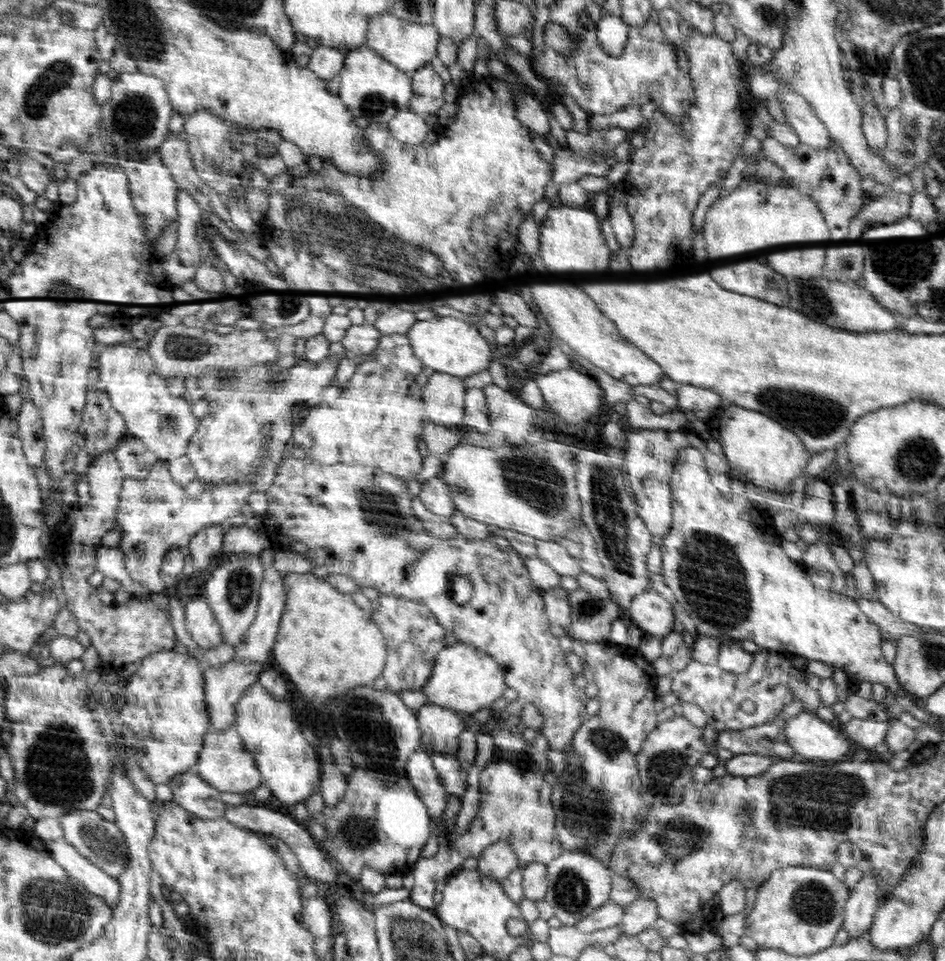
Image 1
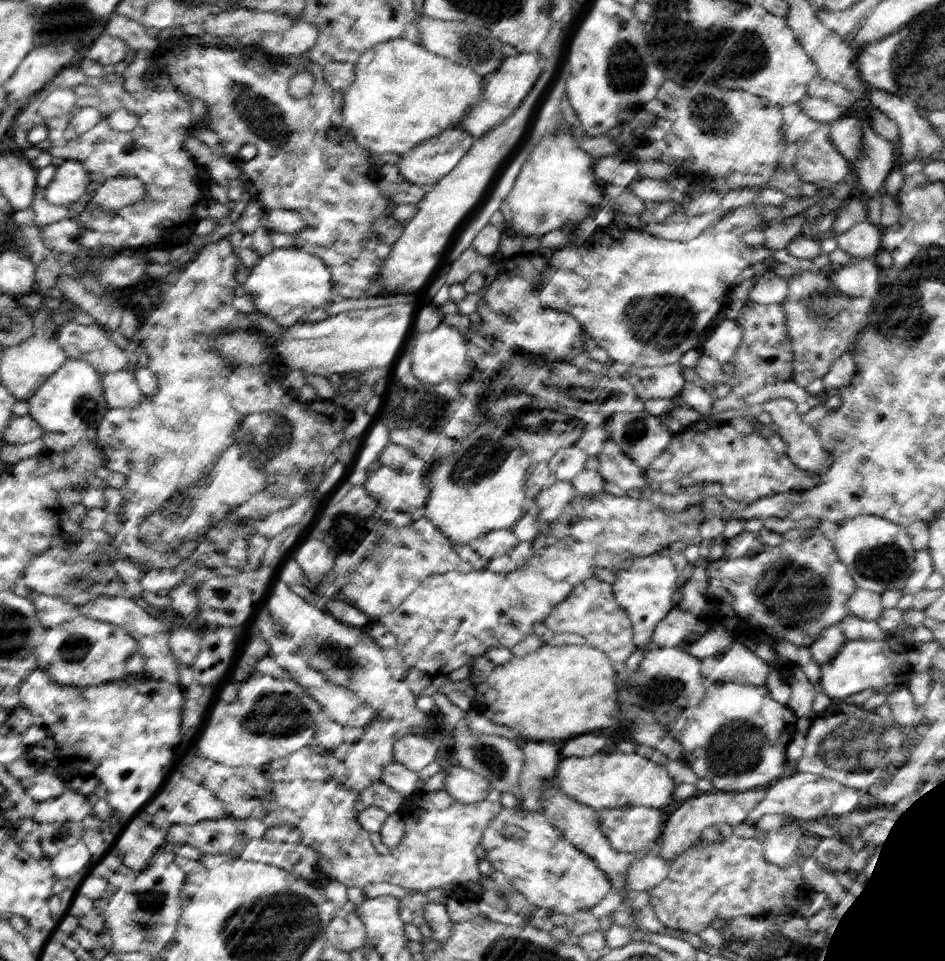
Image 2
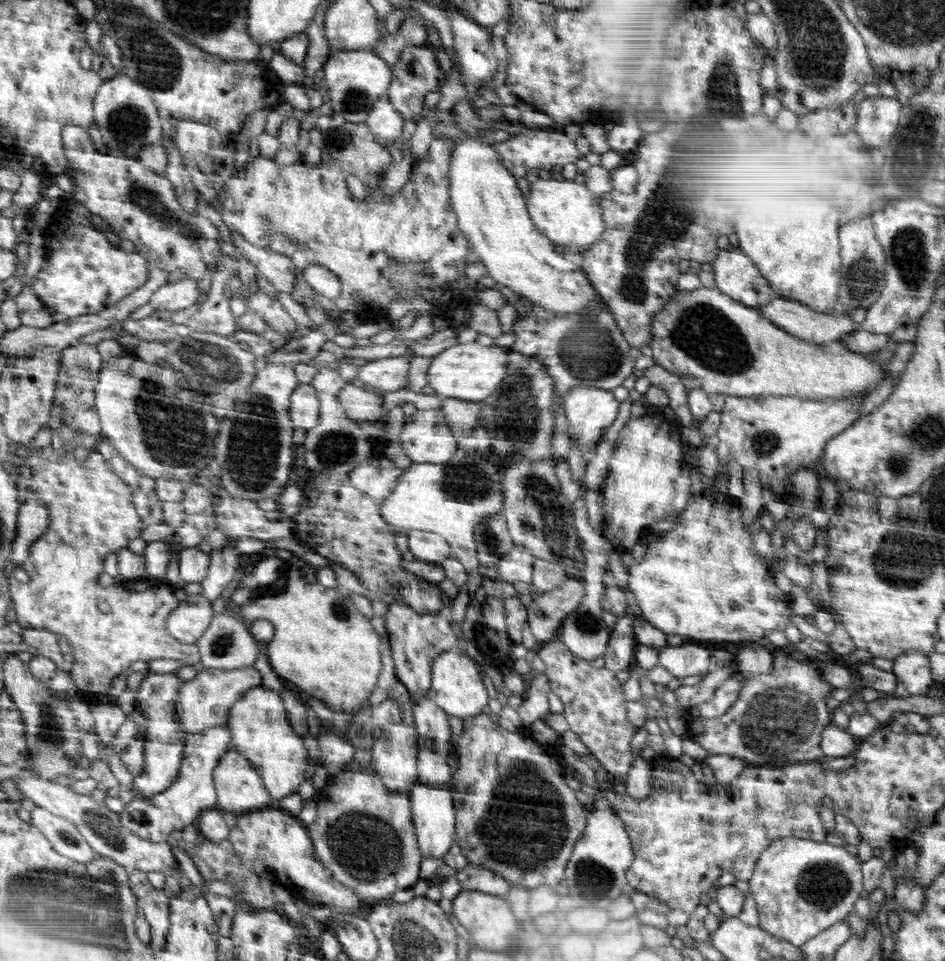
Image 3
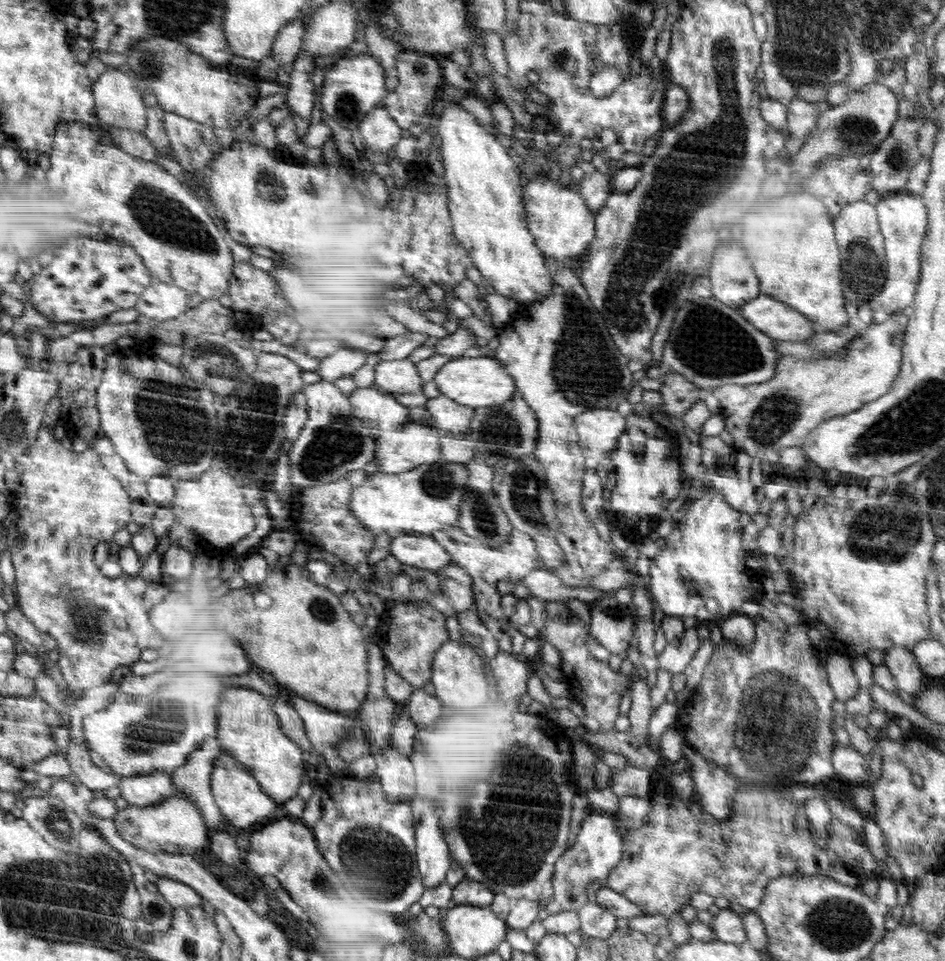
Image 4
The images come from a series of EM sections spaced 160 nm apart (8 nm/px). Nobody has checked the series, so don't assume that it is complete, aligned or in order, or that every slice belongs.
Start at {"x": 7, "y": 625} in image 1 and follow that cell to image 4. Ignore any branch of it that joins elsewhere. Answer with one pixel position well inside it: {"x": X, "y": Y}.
{"x": 67, "y": 505}

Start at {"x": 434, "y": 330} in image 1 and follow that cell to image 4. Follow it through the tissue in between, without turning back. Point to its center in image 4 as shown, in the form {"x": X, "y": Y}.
{"x": 481, "y": 383}

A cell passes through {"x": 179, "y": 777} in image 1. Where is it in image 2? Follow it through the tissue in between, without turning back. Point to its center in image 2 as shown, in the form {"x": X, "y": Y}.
{"x": 645, "y": 873}

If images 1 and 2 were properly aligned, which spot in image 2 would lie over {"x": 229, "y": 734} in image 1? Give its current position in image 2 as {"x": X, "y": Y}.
{"x": 592, "y": 811}

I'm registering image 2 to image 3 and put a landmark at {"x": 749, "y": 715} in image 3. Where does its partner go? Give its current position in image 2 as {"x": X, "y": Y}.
{"x": 804, "y": 333}

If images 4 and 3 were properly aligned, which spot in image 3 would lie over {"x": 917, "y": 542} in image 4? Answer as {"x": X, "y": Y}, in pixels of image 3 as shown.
{"x": 938, "y": 569}

